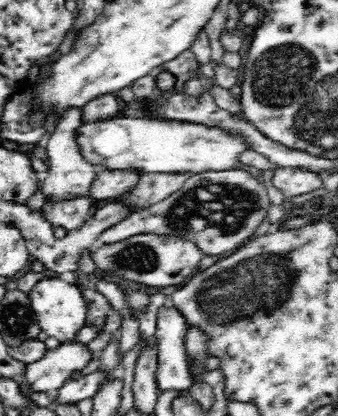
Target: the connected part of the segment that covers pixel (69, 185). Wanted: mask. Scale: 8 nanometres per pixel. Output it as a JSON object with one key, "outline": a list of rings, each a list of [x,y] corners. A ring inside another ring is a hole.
{"outline":[[[68,110],[68,114],[64,114],[57,122],[53,133],[45,139],[44,146],[49,158],[49,169],[43,176],[41,190],[46,201],[89,197],[90,187],[96,178],[98,169],[90,163],[86,163],[86,159],[80,155],[80,149],[78,149],[76,139],[74,139],[76,126],[83,122],[83,112],[81,110]]]}

